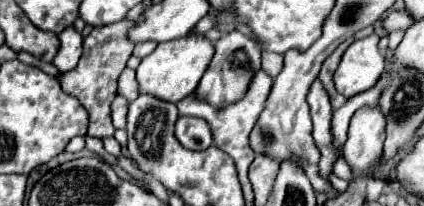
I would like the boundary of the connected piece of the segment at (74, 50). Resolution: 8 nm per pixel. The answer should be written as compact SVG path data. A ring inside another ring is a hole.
M69 26L67 30L63 30L63 34L59 34L59 42L61 42L61 46L59 46L59 50L57 50L51 64L61 74L65 74L65 72L69 72L69 70L73 70L77 66L77 62L81 58L81 42L83 42L83 38L81 38L79 32L75 32L73 26Z

